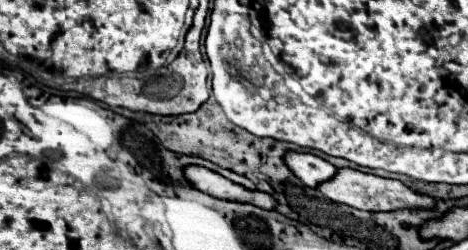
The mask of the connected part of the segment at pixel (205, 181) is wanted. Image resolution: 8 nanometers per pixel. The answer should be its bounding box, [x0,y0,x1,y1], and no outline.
[185,165,275,209]

